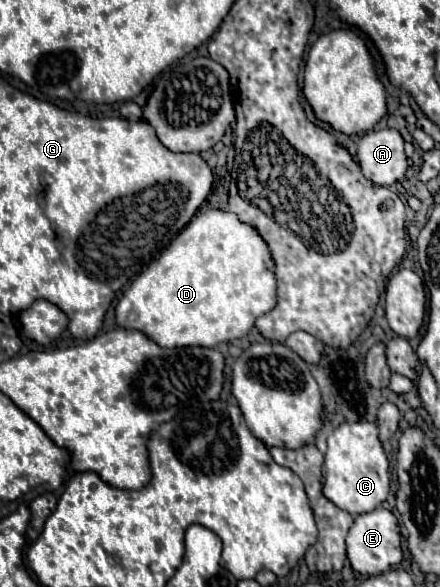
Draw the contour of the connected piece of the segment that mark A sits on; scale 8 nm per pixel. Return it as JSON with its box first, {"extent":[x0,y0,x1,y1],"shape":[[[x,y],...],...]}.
{"extent":[357,129,407,185],"shape":[[[397,129],[367,131],[357,143],[357,161],[363,175],[375,185],[393,185],[401,181],[407,171],[407,155],[403,151],[403,137]]]}

